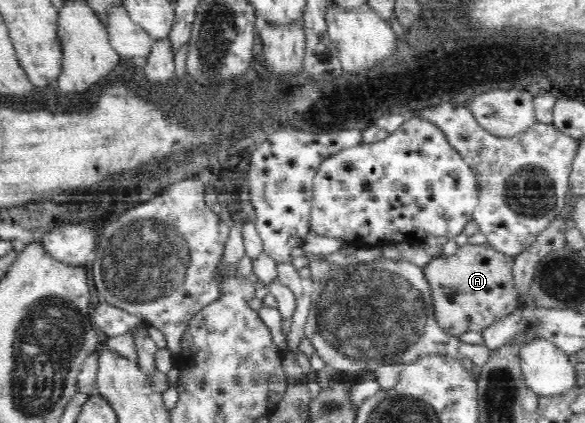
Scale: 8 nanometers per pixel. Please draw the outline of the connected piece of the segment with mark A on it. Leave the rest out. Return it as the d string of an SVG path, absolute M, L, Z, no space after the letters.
M487 244L458 247L457 253L447 259L435 259L431 265L425 267L425 277L433 289L434 319L445 333L459 337L463 333L481 333L484 329L503 321L516 311L517 289L512 272L514 257L495 251Z

